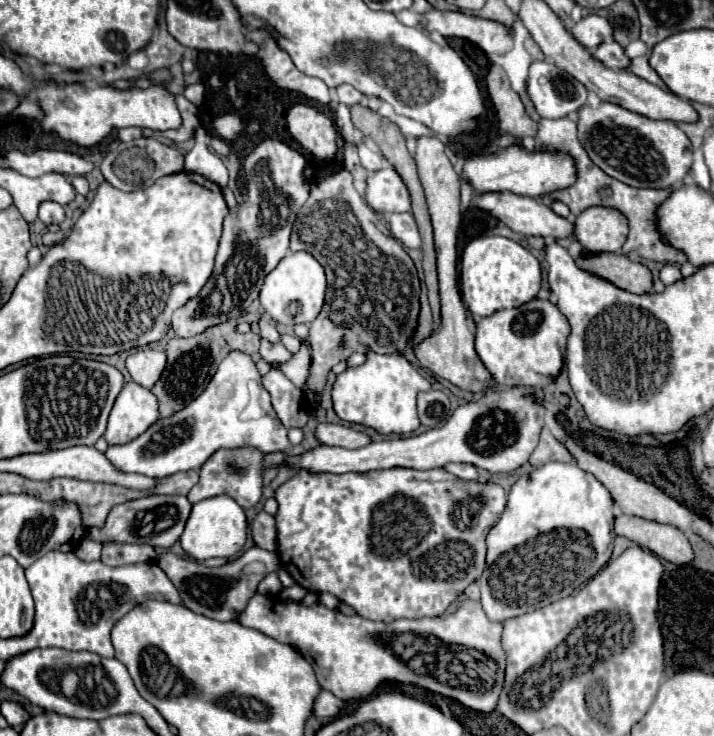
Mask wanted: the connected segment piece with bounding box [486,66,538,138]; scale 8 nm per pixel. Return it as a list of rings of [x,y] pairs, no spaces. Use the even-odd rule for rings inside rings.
[[[500,66],[490,68],[490,72],[486,76],[486,84],[488,84],[490,100],[496,108],[500,130],[506,134],[512,134],[516,138],[536,136],[536,130],[538,130],[536,122],[524,112],[520,98],[510,88],[508,76]]]

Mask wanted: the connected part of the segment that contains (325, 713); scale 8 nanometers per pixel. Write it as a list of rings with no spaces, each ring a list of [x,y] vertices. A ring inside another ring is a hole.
[[[322,690],[314,702],[314,716],[318,718],[336,718],[346,708],[346,702],[336,698],[332,692]]]

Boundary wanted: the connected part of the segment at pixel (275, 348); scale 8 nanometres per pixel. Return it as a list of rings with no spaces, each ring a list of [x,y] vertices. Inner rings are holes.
[[[262,340],[262,346],[260,346],[260,356],[270,364],[270,366],[280,366],[282,362],[288,362],[292,358],[292,354],[286,352],[284,344],[282,342],[268,342],[268,340]]]

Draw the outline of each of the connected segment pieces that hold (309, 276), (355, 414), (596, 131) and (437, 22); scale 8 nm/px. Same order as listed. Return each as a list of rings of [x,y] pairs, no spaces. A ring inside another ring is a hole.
[[[288,252],[280,264],[266,276],[264,286],[260,290],[262,308],[284,326],[294,326],[300,322],[312,322],[322,306],[326,294],[326,274],[322,264],[310,252]]]
[[[370,352],[362,366],[346,368],[336,376],[332,386],[334,412],[340,420],[374,428],[378,434],[410,434],[420,428],[416,394],[422,388],[428,388],[428,380],[422,378],[404,356],[382,356]]]
[[[604,102],[600,108],[592,110],[590,106],[584,106],[578,110],[578,138],[582,146],[586,148],[592,162],[602,168],[608,176],[634,186],[634,188],[672,188],[684,180],[688,170],[692,168],[692,142],[688,136],[678,128],[678,124],[670,120],[650,120],[646,116],[634,114],[626,108],[620,108],[616,104]]]
[[[430,10],[424,14],[426,30],[440,32],[444,38],[464,38],[478,44],[484,52],[504,54],[512,48],[514,36],[498,22],[468,16],[464,12]]]

